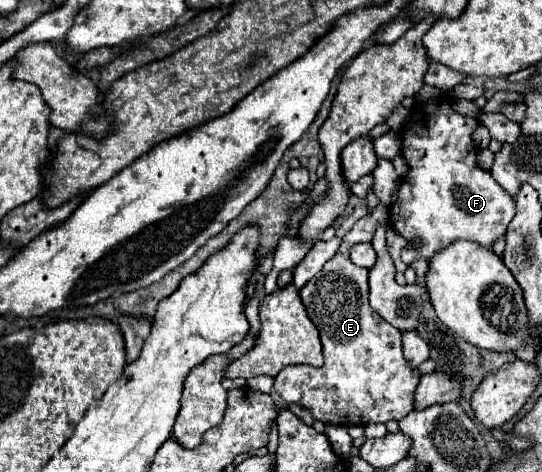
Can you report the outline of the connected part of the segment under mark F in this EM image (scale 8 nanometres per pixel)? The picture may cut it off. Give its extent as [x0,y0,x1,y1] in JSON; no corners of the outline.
[389,100,515,264]

